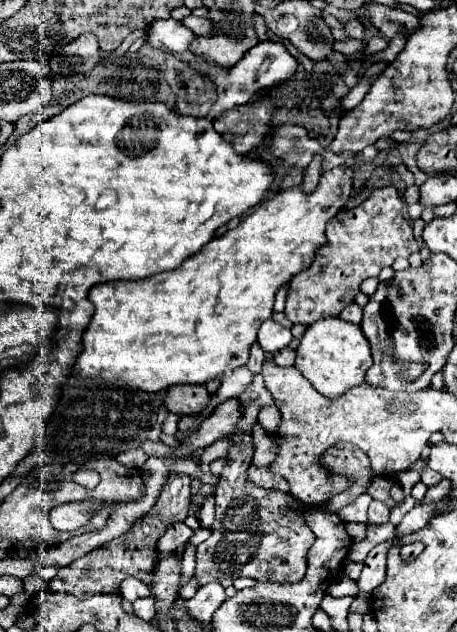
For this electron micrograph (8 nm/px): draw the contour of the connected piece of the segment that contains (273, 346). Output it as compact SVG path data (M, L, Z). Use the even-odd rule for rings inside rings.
M264 321L260 331L258 331L258 343L266 353L276 353L284 347L288 347L288 343L292 341L292 333L290 329L274 323L274 321Z

